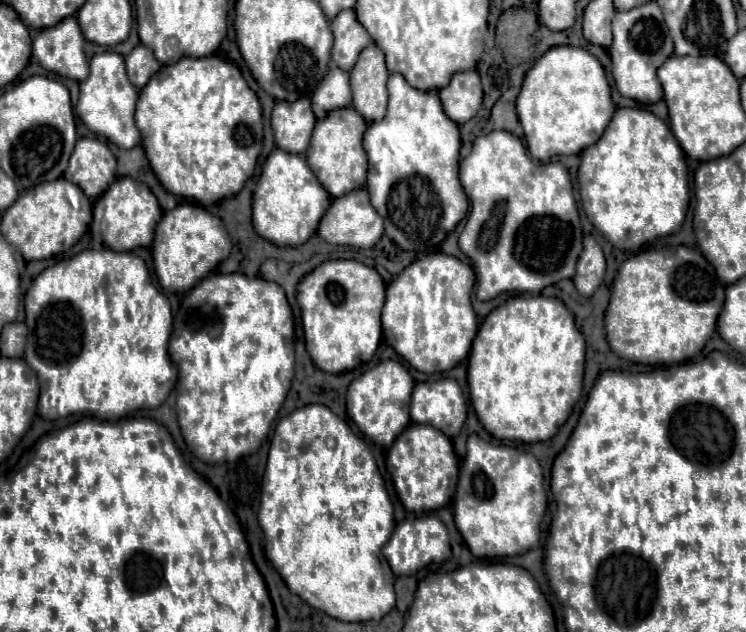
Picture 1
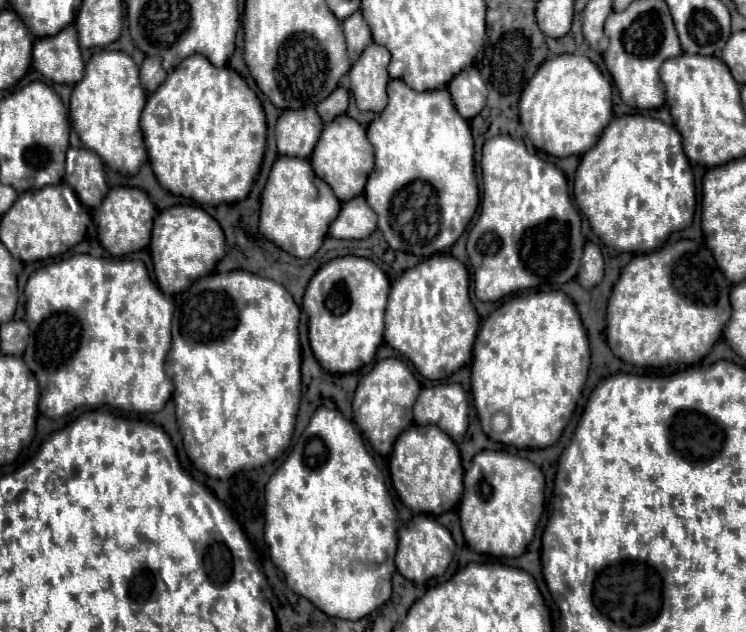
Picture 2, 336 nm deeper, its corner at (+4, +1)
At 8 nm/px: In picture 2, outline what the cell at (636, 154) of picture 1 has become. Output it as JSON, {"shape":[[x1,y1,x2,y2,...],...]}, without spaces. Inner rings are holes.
{"shape":[[628,114,614,118,604,128,596,146,592,146,582,158,574,180,574,202,588,218,594,234,610,248,620,252,652,252,666,242,672,232,684,230,692,224,696,212,694,176,688,158,682,150,680,132,656,118,644,114]]}

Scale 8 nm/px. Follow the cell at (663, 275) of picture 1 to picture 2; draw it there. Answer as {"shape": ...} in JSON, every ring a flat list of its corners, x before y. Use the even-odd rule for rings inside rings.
{"shape":[[678,240,656,252,638,254,620,272,608,300,608,346,634,366,696,364,712,350,728,322,728,292,728,280,700,242]]}

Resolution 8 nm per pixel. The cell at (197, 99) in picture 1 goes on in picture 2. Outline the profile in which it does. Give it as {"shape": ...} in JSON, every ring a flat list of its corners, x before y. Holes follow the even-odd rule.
{"shape":[[188,56,166,82,148,98,140,120,148,158,158,182,172,194,194,200,200,206,232,204,250,194,266,148,266,118,258,96,232,68,214,68,204,56]]}

